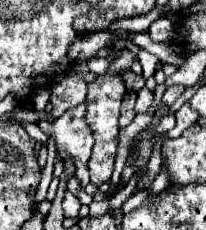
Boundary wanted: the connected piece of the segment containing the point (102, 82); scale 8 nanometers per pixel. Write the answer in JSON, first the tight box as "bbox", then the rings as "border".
{"bbox":[86,47,136,185],"border":[[[126,47],[120,51],[120,55],[112,61],[110,69],[100,75],[96,81],[88,83],[88,95],[86,95],[86,123],[90,125],[92,133],[94,133],[94,149],[88,161],[88,169],[90,169],[90,183],[94,185],[102,185],[104,181],[110,179],[112,169],[114,169],[114,157],[118,151],[118,117],[120,117],[120,105],[122,105],[122,97],[126,93],[126,85],[122,79],[122,73],[128,71],[132,67],[132,63],[136,61],[136,55]]]}

